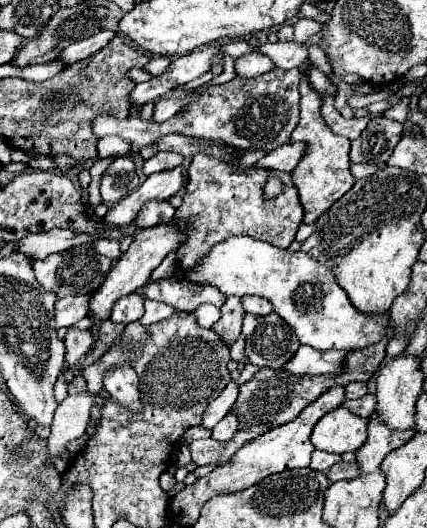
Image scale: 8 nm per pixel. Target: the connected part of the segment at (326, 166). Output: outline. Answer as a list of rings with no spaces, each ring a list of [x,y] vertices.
[[[310,60],[300,64],[300,122],[296,126],[296,130],[290,136],[290,142],[304,142],[306,150],[302,160],[298,162],[298,166],[292,172],[292,182],[298,190],[302,208],[304,208],[304,222],[312,224],[320,214],[324,214],[338,198],[342,198],[344,192],[348,192],[354,184],[354,176],[350,174],[350,140],[344,136],[334,134],[328,124],[324,122],[322,114],[320,114],[320,106],[322,106],[322,94],[316,92],[308,78],[306,78],[306,70],[310,66]]]

